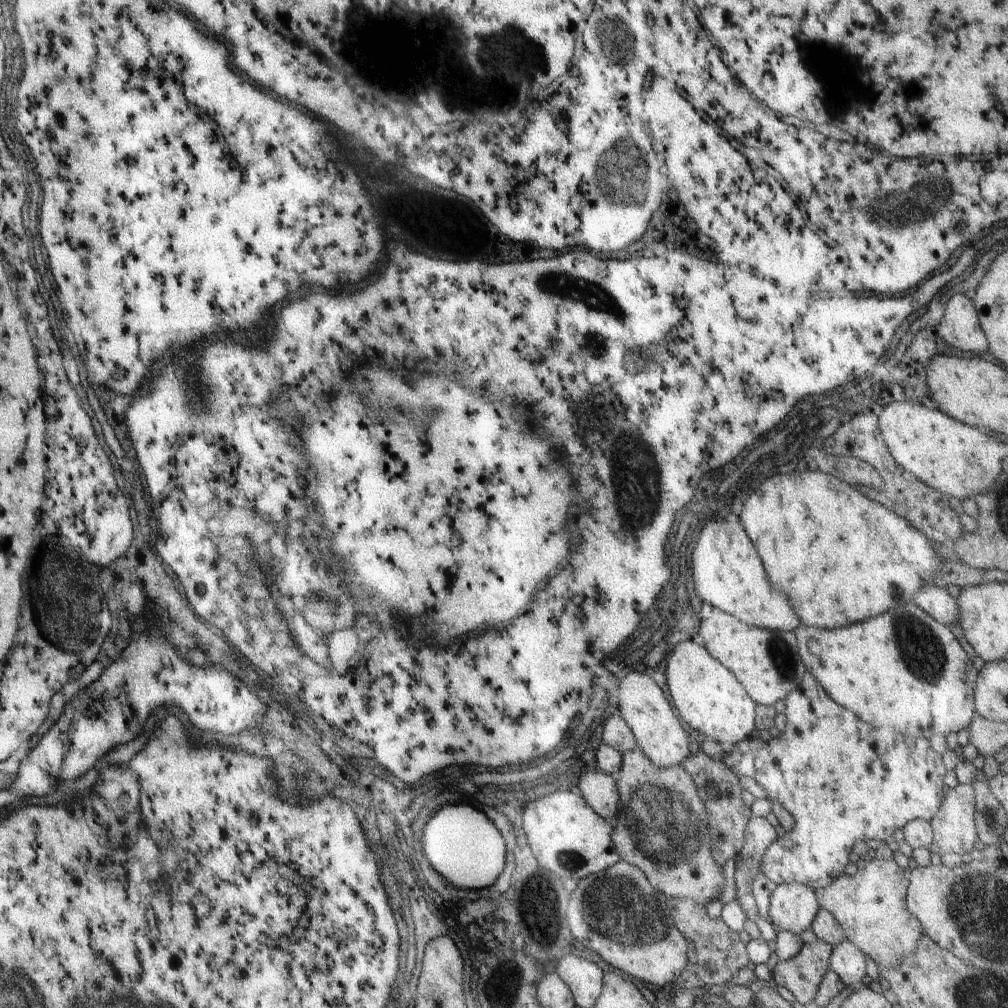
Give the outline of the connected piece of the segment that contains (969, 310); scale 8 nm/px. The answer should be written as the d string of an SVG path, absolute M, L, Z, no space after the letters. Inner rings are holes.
M955 294L949 298L934 333L957 352L980 356L988 350L970 294Z

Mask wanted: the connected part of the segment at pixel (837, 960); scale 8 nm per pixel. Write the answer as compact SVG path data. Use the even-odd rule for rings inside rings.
M841 941L832 947L828 969L839 977L844 986L849 987L865 976L865 955L849 941Z

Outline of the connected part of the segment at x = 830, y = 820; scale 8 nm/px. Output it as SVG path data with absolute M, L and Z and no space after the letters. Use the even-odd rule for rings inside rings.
M807 670L799 686L795 691L787 694L783 702L785 703L785 710L782 712L783 716L785 716L785 728L783 728L779 736L767 740L766 743L761 742L759 737L749 736L733 746L725 747L726 754L724 754L722 760L727 765L727 768L730 768L737 776L750 776L753 778L755 784L759 784L759 788L762 788L763 792L765 792L767 800L778 802L793 817L793 828L787 832L780 830L779 836L762 852L760 874L765 875L776 885L781 883L799 883L809 889L814 889L815 887L827 886L842 873L843 866L848 862L847 856L851 852L851 846L857 840L885 840L893 834L895 828L901 829L910 820L923 819L928 821L935 814L939 804L941 804L942 796L944 795L941 793L941 788L943 788L942 777L946 770L943 767L943 763L941 763L941 755L931 749L928 739L891 732L891 729L887 727L872 727L869 723L859 720L850 710L833 702L827 696L825 690L821 688L821 683L816 681Z

